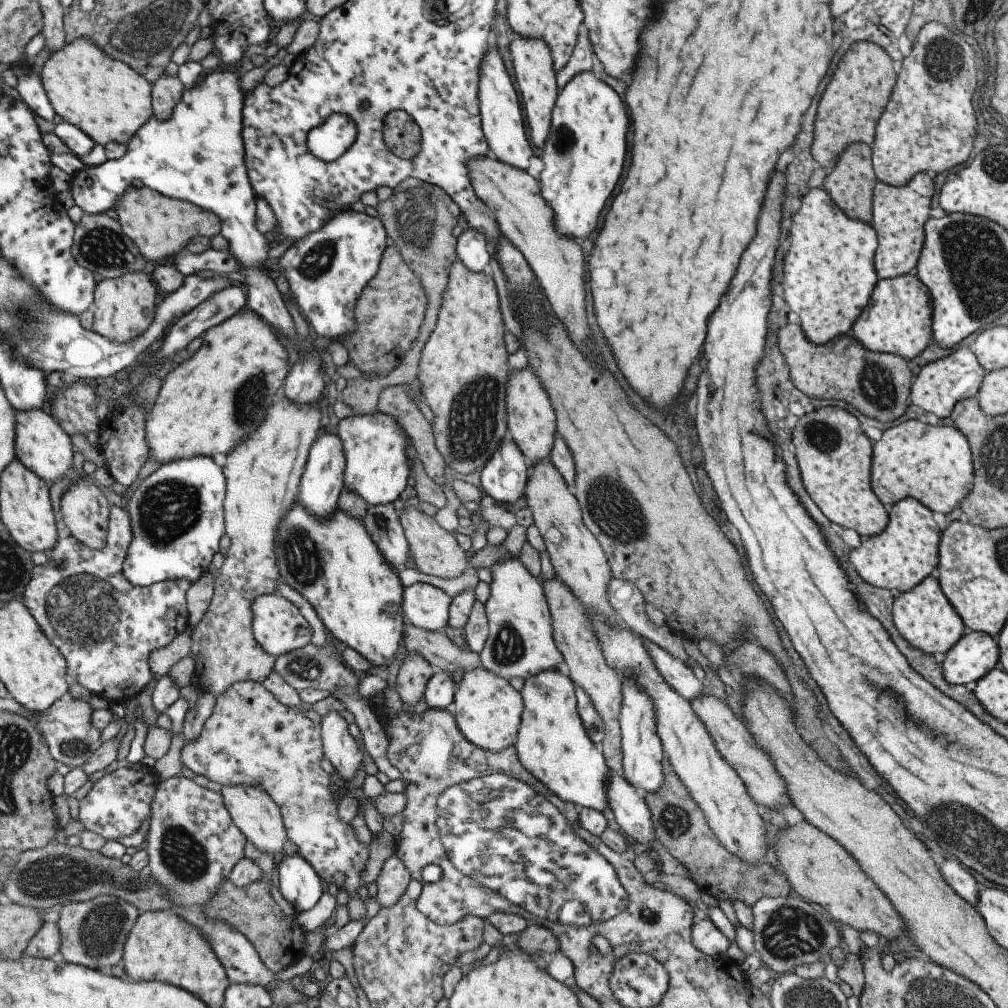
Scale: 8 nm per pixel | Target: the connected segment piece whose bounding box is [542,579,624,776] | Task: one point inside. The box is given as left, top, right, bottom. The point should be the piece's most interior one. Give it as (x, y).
(584, 664)

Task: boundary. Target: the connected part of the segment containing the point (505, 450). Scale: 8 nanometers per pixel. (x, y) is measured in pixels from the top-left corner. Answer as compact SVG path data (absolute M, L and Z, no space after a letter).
M504 440L480 470L480 489L496 504L514 504L525 494L529 462L515 444Z

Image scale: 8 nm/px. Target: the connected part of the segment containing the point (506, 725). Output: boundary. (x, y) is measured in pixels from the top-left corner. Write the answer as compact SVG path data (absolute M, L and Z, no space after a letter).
M479 667L466 671L460 683L456 684L448 711L453 715L460 733L471 744L484 751L500 753L517 741L522 723L523 701L521 694L506 679Z

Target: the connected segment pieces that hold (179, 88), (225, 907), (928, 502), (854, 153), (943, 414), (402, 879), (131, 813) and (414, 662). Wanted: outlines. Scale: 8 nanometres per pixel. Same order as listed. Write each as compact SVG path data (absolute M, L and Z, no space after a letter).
M164 74L153 85L153 90L151 91L154 116L160 120L171 118L174 108L182 100L184 92L185 87L176 75L168 76Z
M247 840L245 858L248 858L260 871L261 878L246 887L234 886L230 880L217 891L215 898L207 905L207 915L229 923L254 946L259 958L266 968L276 974L277 979L287 976L294 960L301 960L304 955L304 931L297 924L296 912L292 918L282 915L281 909L271 896L272 875L278 866L277 859L258 850Z
M908 420L888 428L878 442L873 442L871 463L871 486L881 504L889 509L907 497L916 498L930 511L949 514L971 491L974 483L973 459L969 443L964 434L941 422L938 426L922 424L919 420Z
M865 143L850 144L839 157L835 168L829 172L824 180L823 189L831 197L831 200L849 218L871 223L873 211L871 208L873 191L877 179L871 160L872 150Z
M968 347L954 350L950 356L926 364L909 390L913 407L919 412L930 412L944 421L950 417L954 406L962 400L975 397L985 378L985 371Z
M394 853L386 860L378 876L378 892L376 892L377 896L375 898L380 905L380 909L388 909L398 903L403 893L406 893L411 880L410 872Z
M120 765L117 770L100 778L92 790L80 800L78 819L86 831L94 832L104 841L116 841L117 838L134 835L141 822L149 818L150 804L160 784L154 768L144 765Z
M408 653L396 678L395 690L402 702L415 706L425 697L430 678L438 672L439 669L432 667L420 654Z

